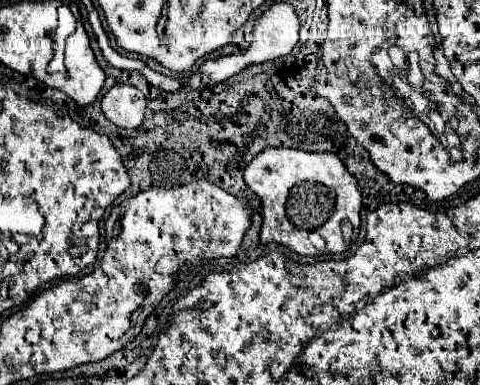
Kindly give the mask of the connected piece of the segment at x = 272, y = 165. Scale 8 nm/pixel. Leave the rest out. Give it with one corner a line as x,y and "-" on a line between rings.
266,148
262,150
244,170
244,180
252,192
256,192
262,200
262,230
260,230
260,242
262,244
282,244
290,248
292,252
300,256
314,256
318,254
316,246
310,242
310,234
318,232
326,246
326,254
336,254
346,250
348,246
342,240
340,222
350,220
354,228
360,226
360,210
362,210
362,194
358,190
356,178
346,170
344,162
330,152
304,152
294,148

